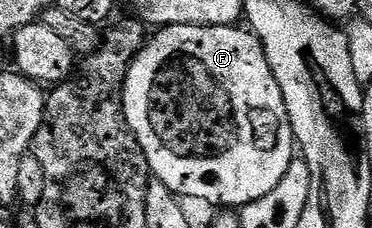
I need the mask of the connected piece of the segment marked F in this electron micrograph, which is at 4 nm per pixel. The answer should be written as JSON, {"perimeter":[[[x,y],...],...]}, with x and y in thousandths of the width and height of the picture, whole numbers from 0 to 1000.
{"perimeter":[[[465,110],[419,132],[374,219],[374,246],[352,272],[352,298],[341,307],[341,346],[331,364],[331,491],[390,671],[403,763],[495,877],[538,873],[546,890],[581,890],[581,912],[589,917],[645,917],[664,890],[712,864],[753,803],[780,715],[798,689],[798,632],[777,531],[766,425],[755,408],[755,373],[745,373],[745,338],[734,338],[734,303],[707,228],[707,184],[683,136],[672,127],[651,136],[648,123],[642,110],[616,118]]]}

